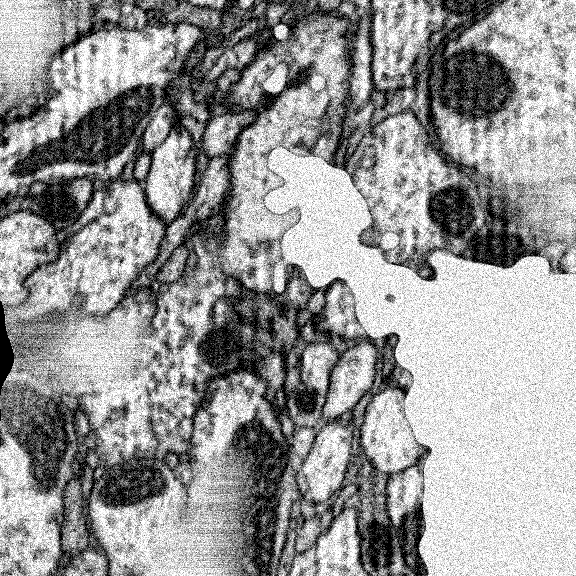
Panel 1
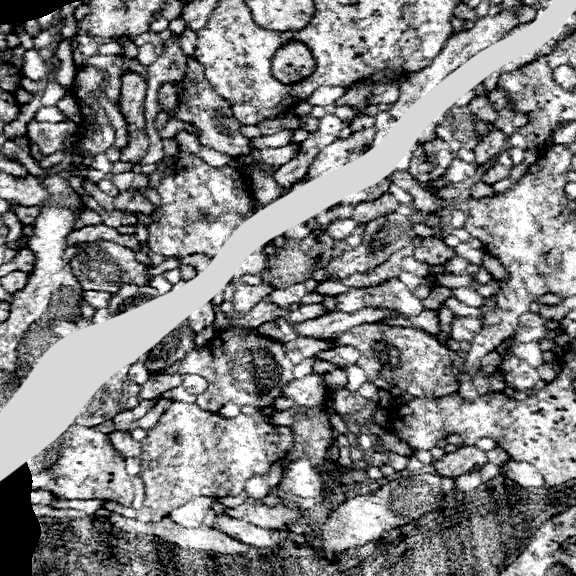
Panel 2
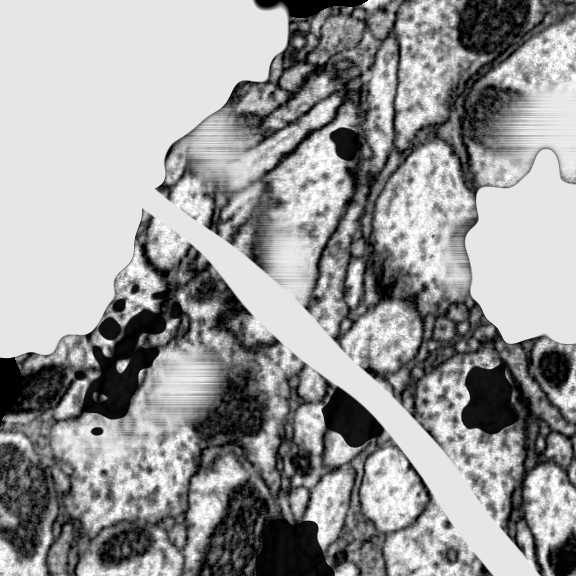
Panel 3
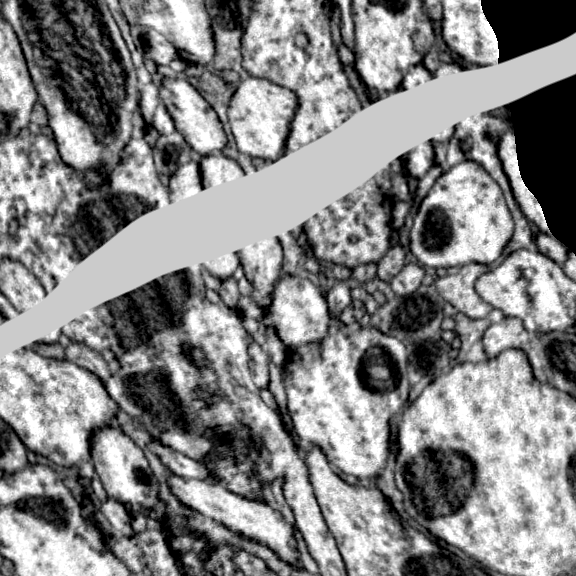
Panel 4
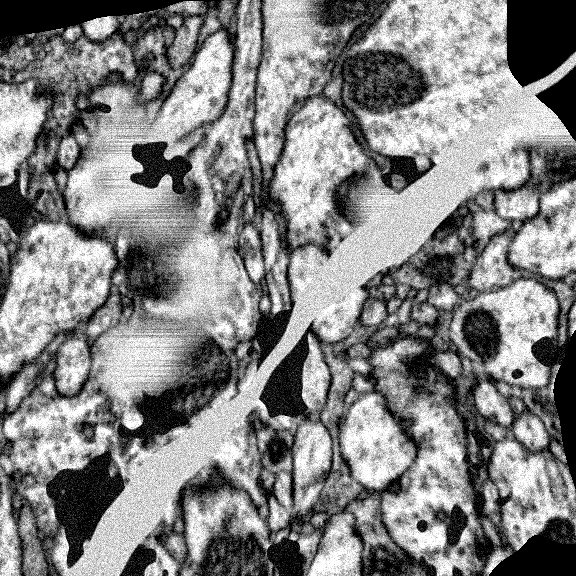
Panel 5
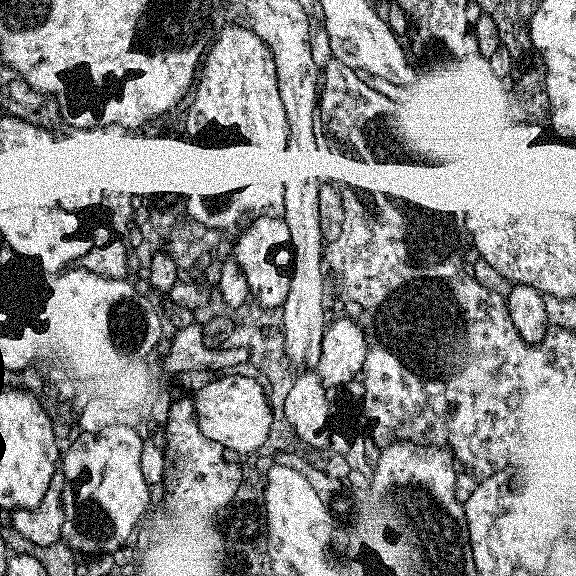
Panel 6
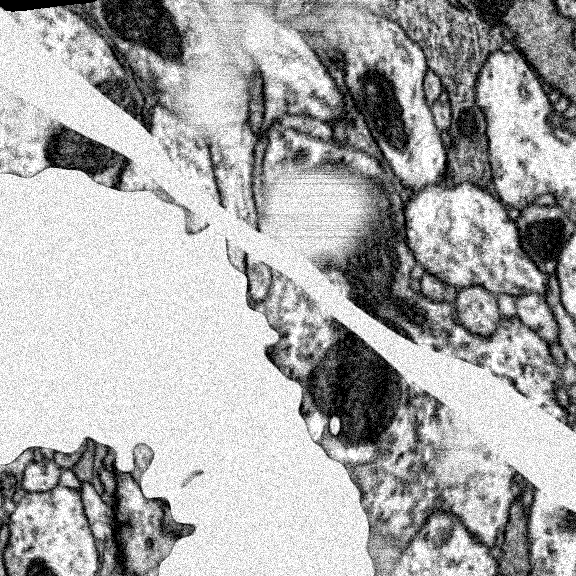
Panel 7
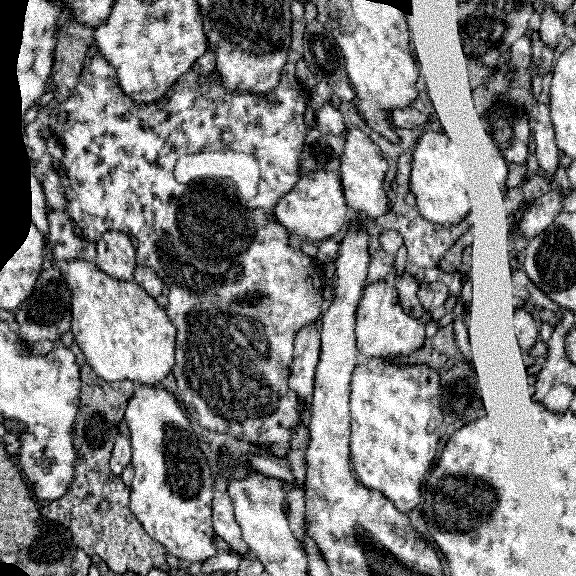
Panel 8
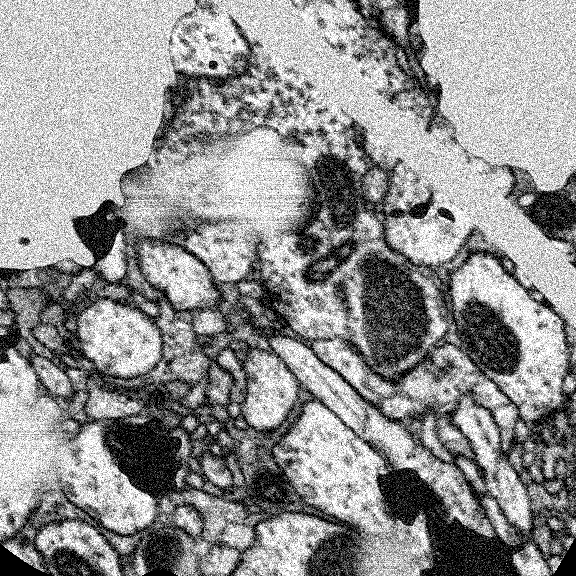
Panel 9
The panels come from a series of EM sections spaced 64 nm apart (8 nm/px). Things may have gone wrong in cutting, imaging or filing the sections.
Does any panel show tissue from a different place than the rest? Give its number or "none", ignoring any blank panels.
2

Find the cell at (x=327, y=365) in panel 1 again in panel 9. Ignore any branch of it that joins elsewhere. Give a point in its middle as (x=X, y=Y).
(x=228, y=248)

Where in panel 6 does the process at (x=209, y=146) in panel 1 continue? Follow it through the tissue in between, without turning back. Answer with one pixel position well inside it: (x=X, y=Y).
(x=358, y=37)

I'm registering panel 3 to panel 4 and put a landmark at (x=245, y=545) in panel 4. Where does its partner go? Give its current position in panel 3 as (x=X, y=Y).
(x=307, y=90)

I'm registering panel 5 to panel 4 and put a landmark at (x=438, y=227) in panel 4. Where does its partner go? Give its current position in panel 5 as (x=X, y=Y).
(x=486, y=334)

